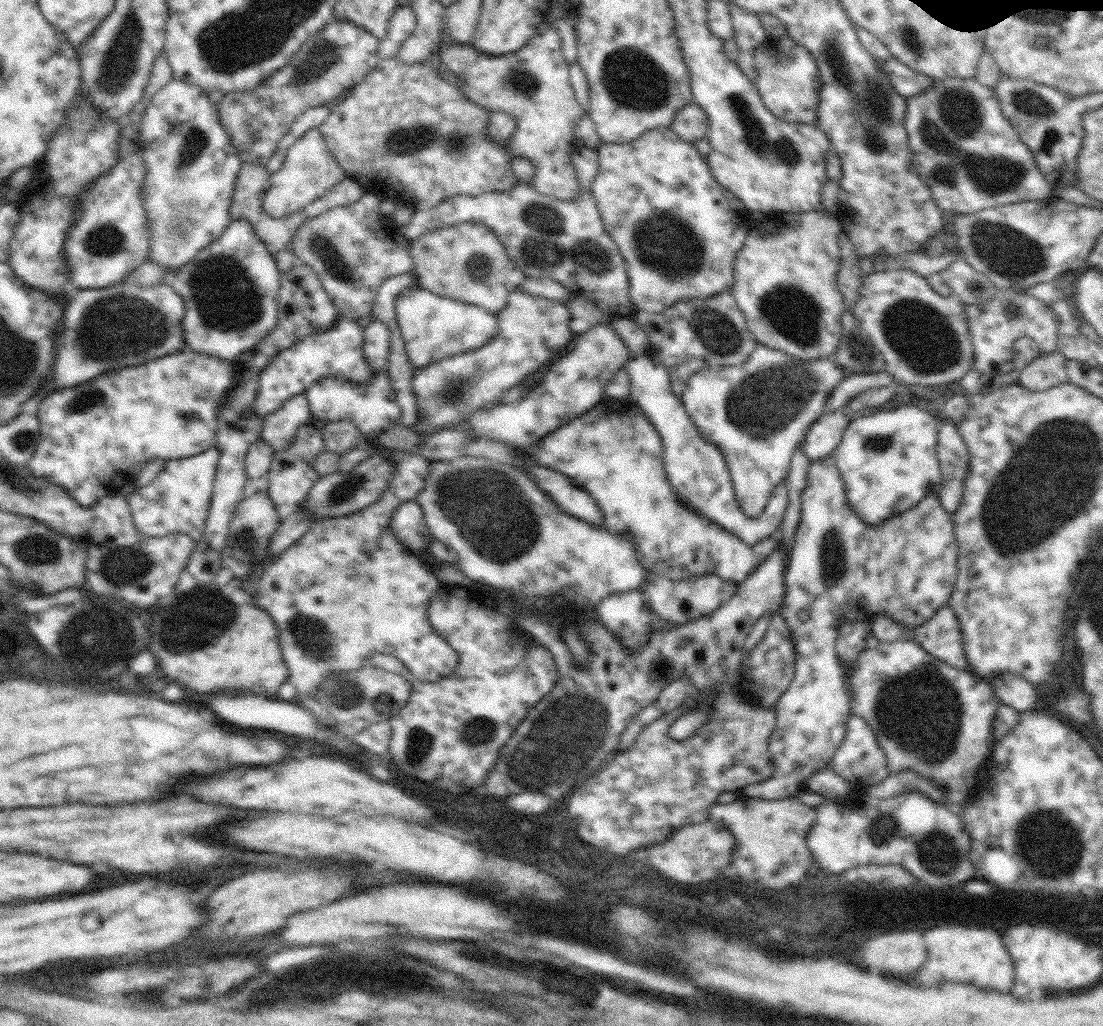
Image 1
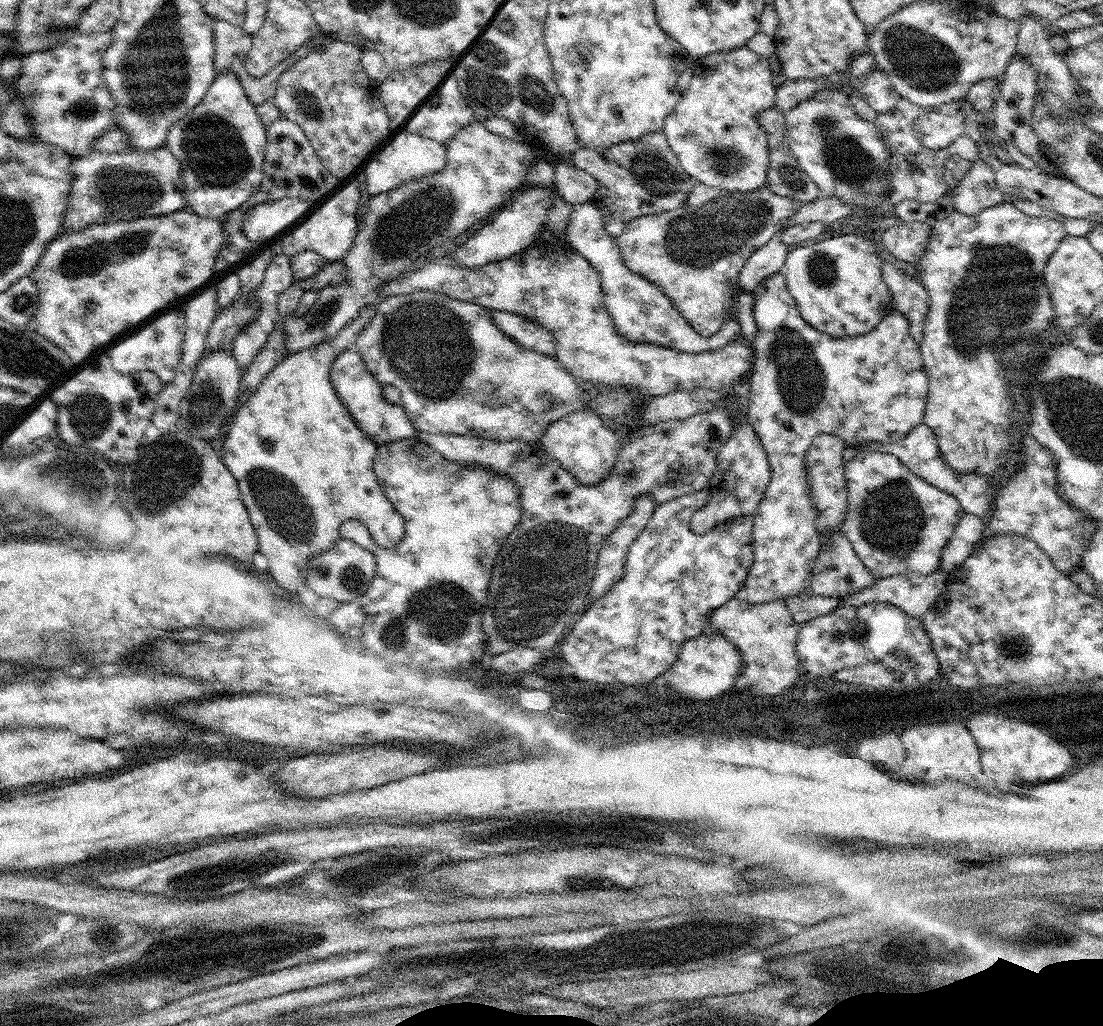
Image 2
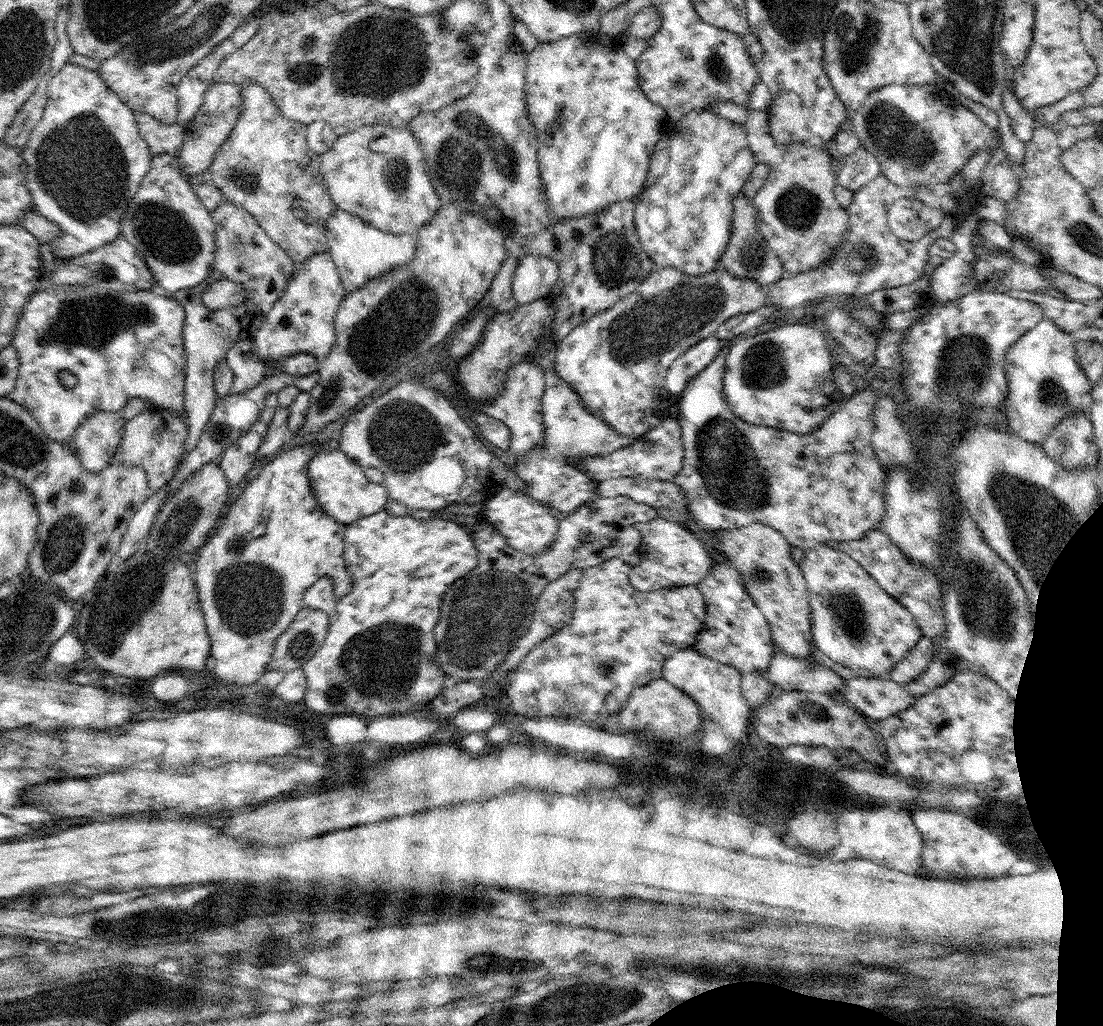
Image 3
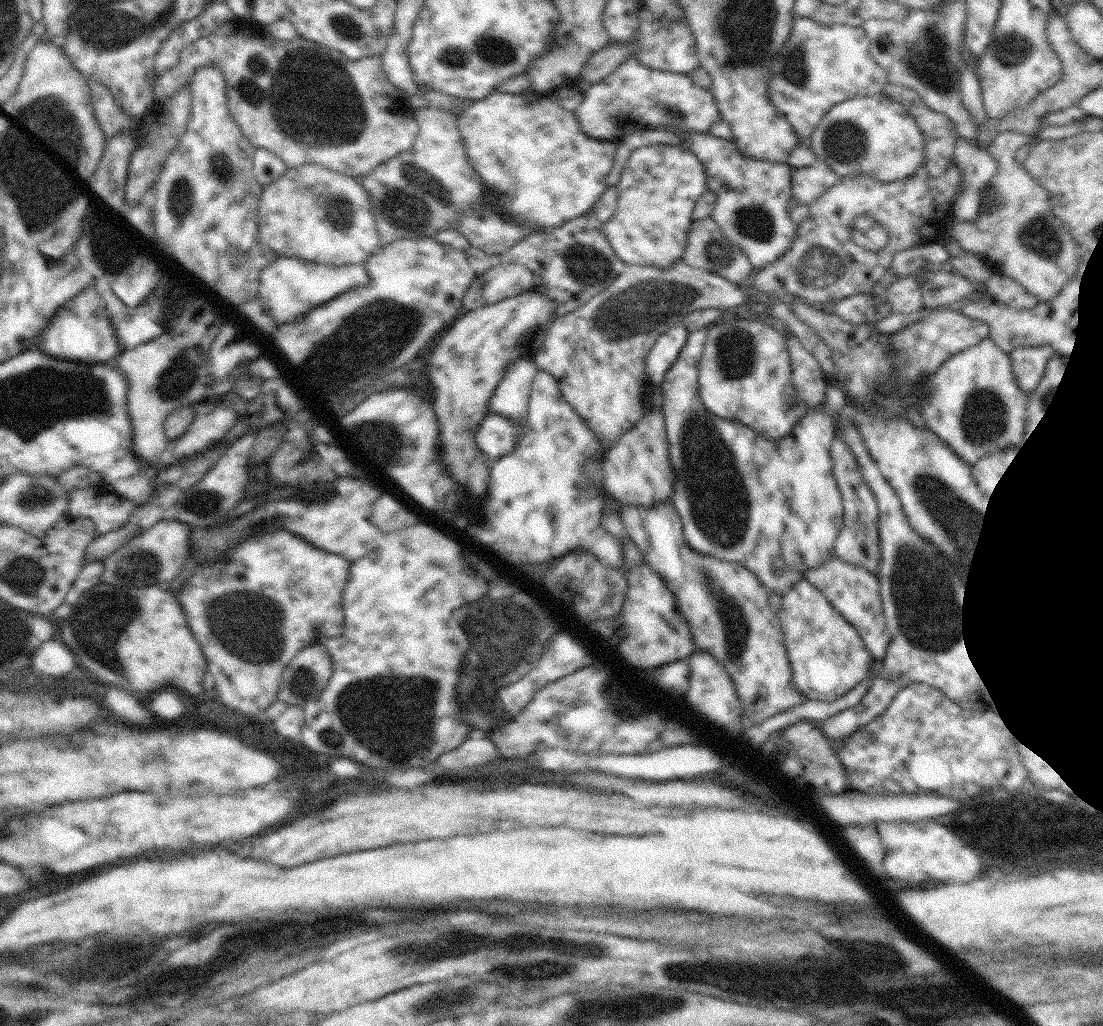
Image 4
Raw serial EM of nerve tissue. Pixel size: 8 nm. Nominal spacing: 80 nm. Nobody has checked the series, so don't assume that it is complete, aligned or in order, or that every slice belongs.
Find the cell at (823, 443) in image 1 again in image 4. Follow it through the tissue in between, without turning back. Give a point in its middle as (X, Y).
(664, 352)

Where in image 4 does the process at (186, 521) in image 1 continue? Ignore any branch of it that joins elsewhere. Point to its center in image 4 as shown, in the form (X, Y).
(109, 510)

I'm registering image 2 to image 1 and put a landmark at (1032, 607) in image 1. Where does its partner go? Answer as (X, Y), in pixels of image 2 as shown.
(1000, 423)

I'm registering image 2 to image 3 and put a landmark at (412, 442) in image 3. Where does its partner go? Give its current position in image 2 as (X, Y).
(437, 350)

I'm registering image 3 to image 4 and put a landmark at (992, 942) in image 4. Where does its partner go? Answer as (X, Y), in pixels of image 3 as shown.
(1017, 931)

